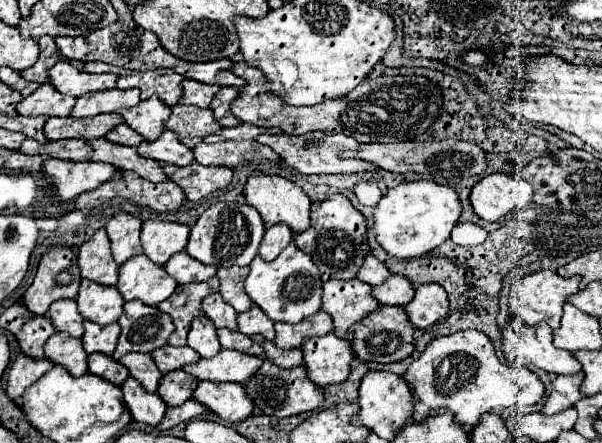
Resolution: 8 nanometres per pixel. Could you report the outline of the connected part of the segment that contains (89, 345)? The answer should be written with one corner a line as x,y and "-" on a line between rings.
85,321
85,335
83,335
83,349
91,355
91,353
105,353
105,355
113,355
121,327
117,323
111,325
97,325
91,321

